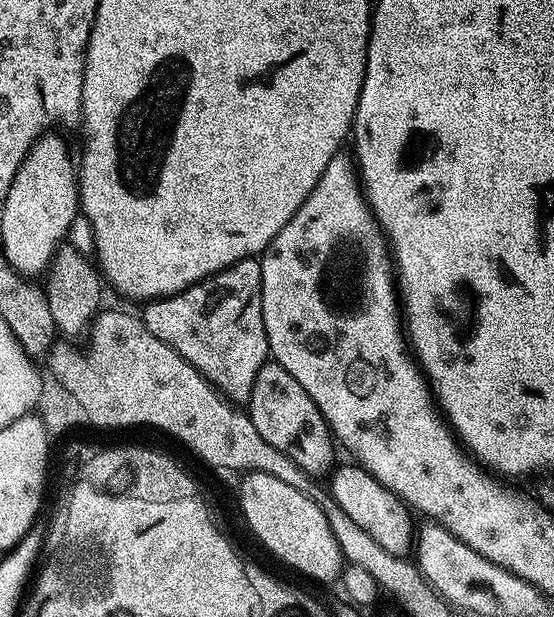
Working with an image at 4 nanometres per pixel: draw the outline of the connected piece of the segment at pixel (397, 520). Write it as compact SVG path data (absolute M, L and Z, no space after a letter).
M341 463L330 476L330 491L336 499L336 505L344 511L346 518L358 522L358 526L362 526L362 530L366 530L366 534L370 534L370 538L374 538L374 542L382 546L382 550L390 550L390 554L395 556L407 557L414 548L414 516L408 505L397 498L389 488L378 483L359 464L347 463Z

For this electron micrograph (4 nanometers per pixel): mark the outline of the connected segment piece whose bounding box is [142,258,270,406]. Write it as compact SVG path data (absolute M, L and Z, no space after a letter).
M259 259L240 260L229 268L191 284L173 296L143 305L146 330L199 370L220 395L237 406L247 405L254 378L269 359L266 326L262 322L262 270Z

